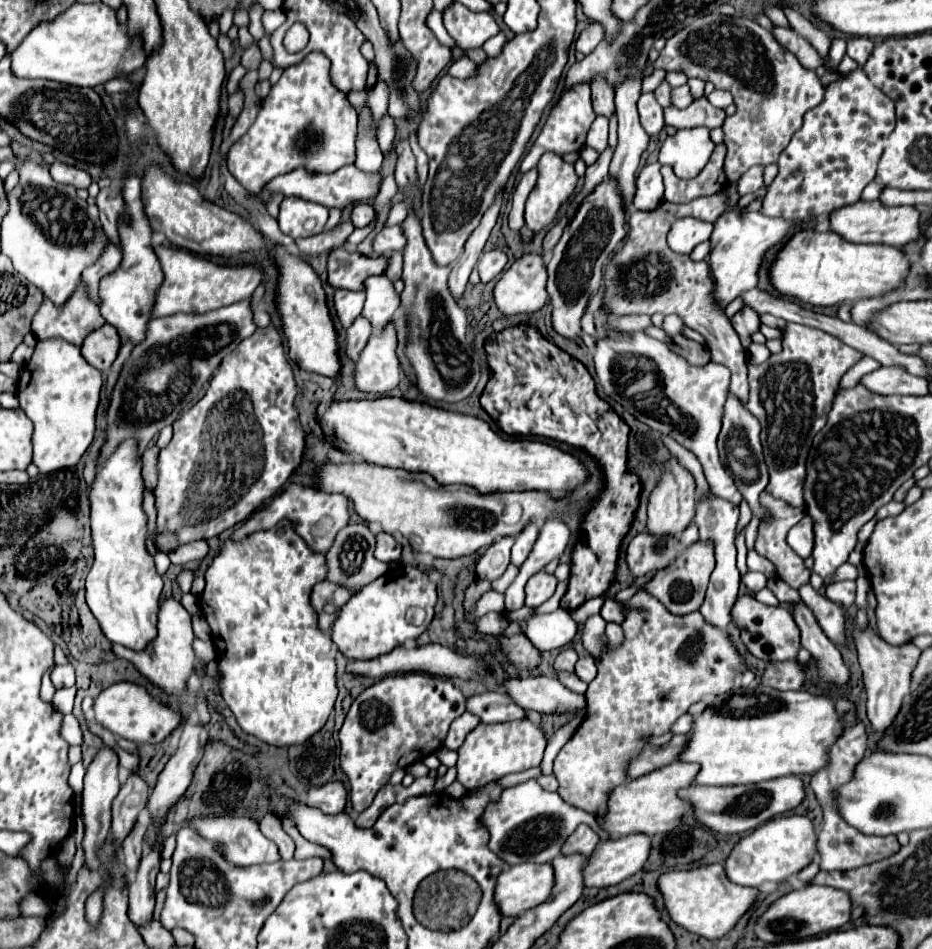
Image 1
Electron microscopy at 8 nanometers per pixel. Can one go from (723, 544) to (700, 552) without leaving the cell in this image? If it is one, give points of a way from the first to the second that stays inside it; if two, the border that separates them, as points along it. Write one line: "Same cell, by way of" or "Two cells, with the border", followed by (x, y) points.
Two cells, with the border (699, 610), (704, 602), (711, 574), (715, 569), (715, 555), (711, 542), (700, 540)

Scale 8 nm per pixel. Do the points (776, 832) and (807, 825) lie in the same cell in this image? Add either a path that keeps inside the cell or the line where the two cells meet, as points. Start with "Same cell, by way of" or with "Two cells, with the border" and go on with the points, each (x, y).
Same cell, by way of (780, 827)

